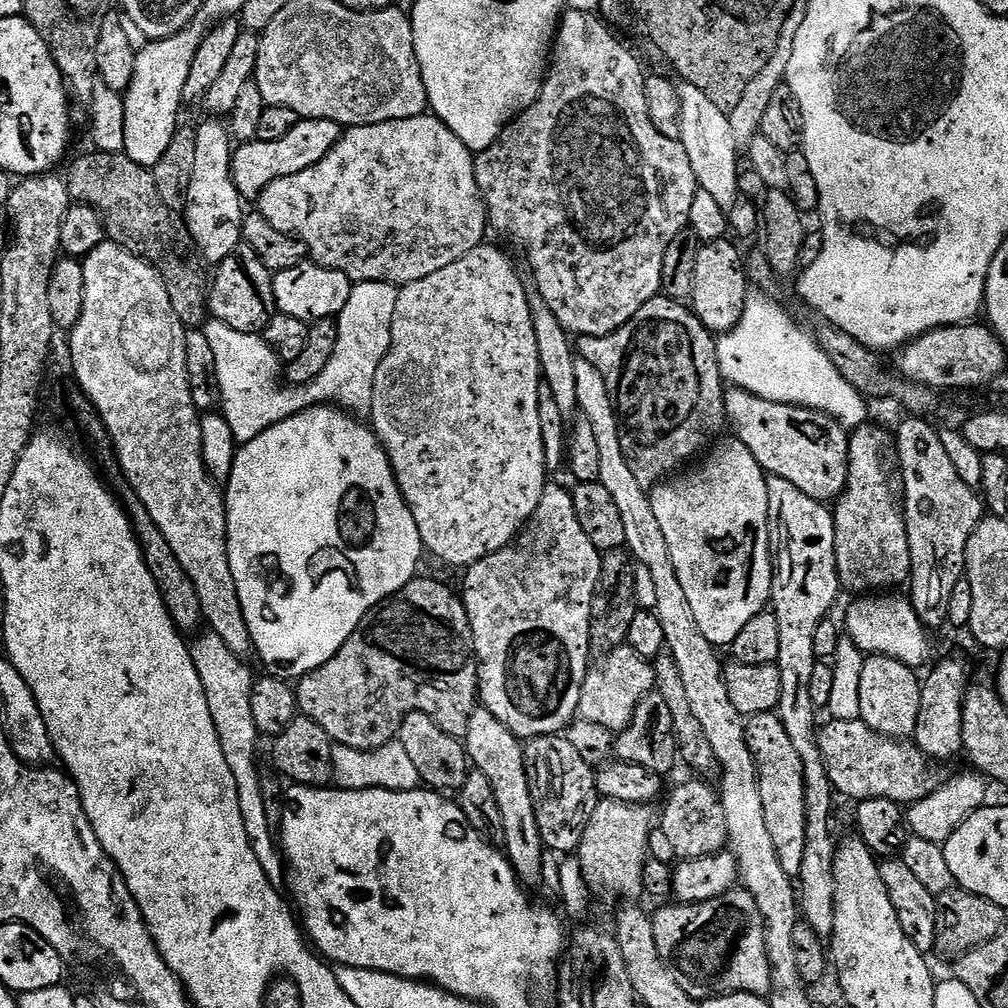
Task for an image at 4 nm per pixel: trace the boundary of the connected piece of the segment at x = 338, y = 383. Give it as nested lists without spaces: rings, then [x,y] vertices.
[[[386,282],[353,283],[350,302],[340,311],[336,329],[338,346],[326,362],[326,370],[314,382],[289,386],[282,382],[282,362],[260,334],[242,334],[230,330],[226,322],[209,319],[202,331],[210,341],[220,387],[219,407],[237,445],[258,438],[270,426],[317,406],[339,406],[352,414],[371,413],[374,378],[382,358],[390,350],[390,330],[394,322],[394,306],[398,306],[400,288]]]

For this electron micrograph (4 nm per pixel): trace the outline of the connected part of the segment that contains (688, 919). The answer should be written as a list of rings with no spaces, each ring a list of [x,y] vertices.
[[[737,886],[733,888],[731,892],[727,892],[718,898],[707,900],[701,904],[681,904],[676,902],[673,903],[673,905],[673,908],[664,908],[660,913],[655,913],[655,915],[652,916],[654,942],[658,942],[658,954],[662,954],[666,966],[674,974],[678,986],[682,986],[682,990],[686,990],[686,994],[690,994],[690,998],[694,998],[697,1002],[703,1002],[706,1000],[713,1000],[715,996],[729,996],[730,994],[738,994],[739,992],[763,997],[767,997],[769,993],[771,993],[773,989],[772,967],[770,966],[770,958],[766,950],[766,930],[764,929],[762,910],[758,910],[758,902],[754,900],[748,891],[743,887]]]

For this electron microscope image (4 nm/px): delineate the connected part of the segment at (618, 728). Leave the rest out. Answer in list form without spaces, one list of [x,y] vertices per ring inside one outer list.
[[[627,646],[601,655],[600,660],[589,667],[582,682],[582,698],[578,702],[579,719],[606,726],[614,734],[619,734],[636,717],[635,710],[647,695],[656,691],[656,669],[653,661],[642,658]]]

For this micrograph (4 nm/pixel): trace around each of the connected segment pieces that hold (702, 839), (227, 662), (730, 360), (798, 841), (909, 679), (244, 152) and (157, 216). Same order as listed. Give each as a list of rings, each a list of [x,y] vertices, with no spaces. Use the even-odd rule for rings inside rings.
[[[691,778],[685,784],[669,791],[666,796],[668,805],[664,808],[664,817],[659,817],[658,828],[666,832],[671,840],[670,851],[680,860],[697,860],[725,851],[728,844],[726,810],[720,804],[720,794],[712,788],[707,779]],[[672,792],[672,793],[671,793]]]
[[[210,630],[197,635],[191,641],[192,661],[198,670],[198,678],[202,678],[202,690],[206,690],[206,703],[210,705],[210,718],[214,718],[214,726],[220,735],[222,754],[226,754],[226,763],[232,767],[232,773],[238,786],[238,806],[242,806],[242,822],[246,826],[246,834],[250,838],[250,846],[254,854],[258,854],[258,862],[262,862],[262,870],[277,886],[286,880],[286,865],[278,847],[277,837],[266,822],[265,807],[260,789],[262,770],[256,765],[256,740],[258,733],[254,724],[253,710],[250,710],[254,675],[247,668],[245,661],[218,638]]]
[[[749,295],[742,318],[734,330],[723,333],[716,340],[716,357],[720,374],[733,388],[745,388],[763,400],[797,404],[803,408],[813,408],[816,412],[827,412],[846,430],[860,428],[869,419],[869,401],[834,366],[834,362],[819,346],[811,331],[803,332],[796,320],[776,300],[768,296]]]
[[[776,712],[747,717],[746,742],[758,770],[762,810],[766,813],[766,826],[770,829],[774,850],[778,850],[778,862],[782,862],[782,870],[786,870],[788,876],[799,877],[807,828],[802,758],[798,758],[798,750],[794,750],[790,734],[786,734],[786,726],[782,726]]]
[[[868,656],[862,666],[859,683],[861,699],[860,719],[870,730],[892,740],[907,741],[915,737],[920,713],[920,686],[922,683],[917,669],[906,666],[889,656]]]
[[[301,118],[298,126],[290,130],[282,138],[274,142],[250,140],[241,143],[232,153],[232,181],[245,201],[255,201],[270,186],[270,182],[278,182],[278,178],[286,178],[290,174],[298,174],[326,158],[330,150],[342,135],[341,125],[329,120],[306,120]]]
[[[89,151],[78,157],[72,169],[66,172],[69,197],[100,213],[107,239],[146,261],[162,278],[166,294],[170,294],[170,302],[174,305],[174,314],[183,320],[185,329],[199,329],[209,315],[210,272],[196,250],[196,241],[183,215],[162,202],[158,186],[154,186],[151,168],[142,167],[123,151]]]

